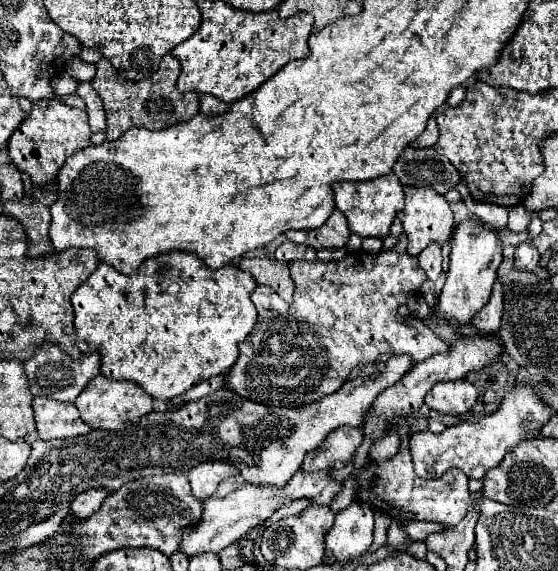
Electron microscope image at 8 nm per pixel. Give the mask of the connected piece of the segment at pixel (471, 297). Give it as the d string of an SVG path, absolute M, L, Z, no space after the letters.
M462 219L452 233L450 265L446 283L438 301L438 317L448 321L454 317L460 325L470 325L470 317L486 305L496 281L496 269L502 263L502 241L498 233L478 219Z

